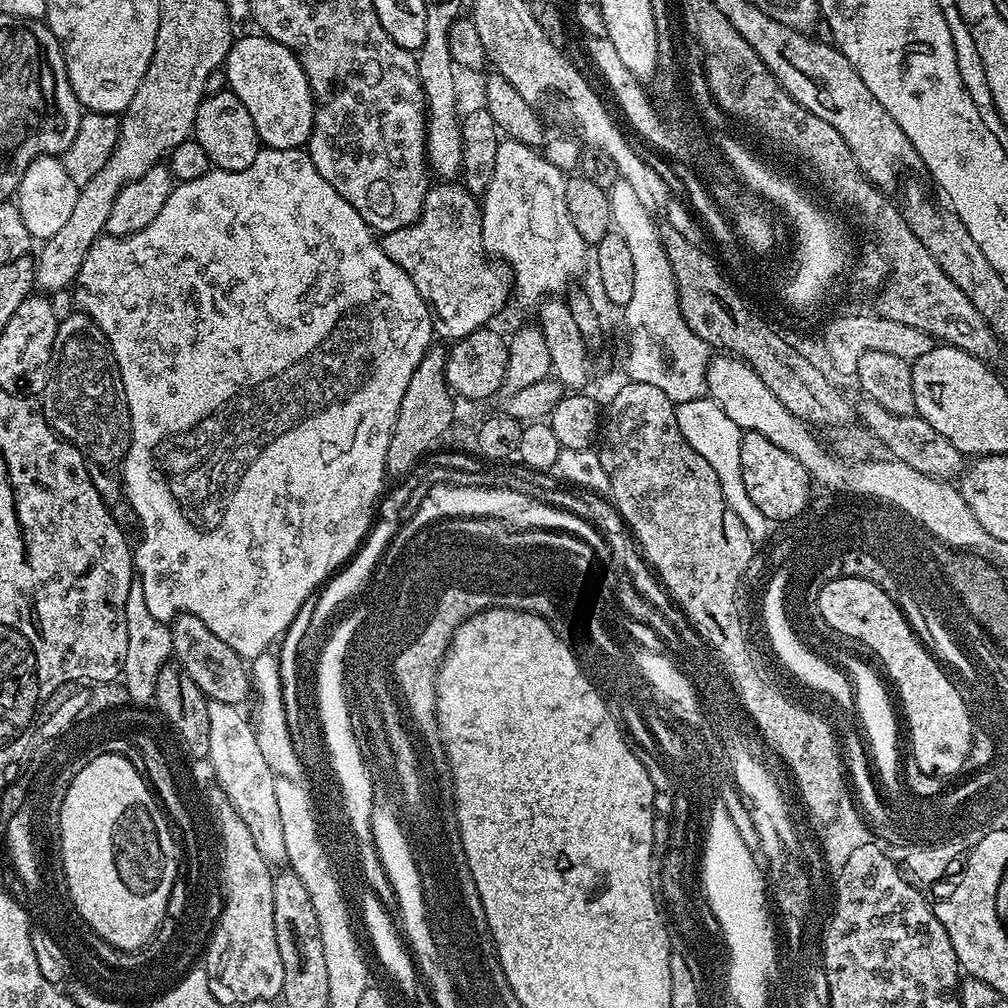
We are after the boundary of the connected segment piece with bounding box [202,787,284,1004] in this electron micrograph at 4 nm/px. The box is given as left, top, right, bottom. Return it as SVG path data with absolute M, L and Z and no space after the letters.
M220 787L209 790L209 806L214 813L214 828L222 844L222 861L228 886L228 899L220 912L219 919L211 931L202 964L208 973L209 981L221 984L232 995L236 1004L256 1004L259 1000L272 1000L284 991L284 963L278 954L278 938L274 934L274 892L272 890L273 871L265 860L262 850L254 843L246 822L234 810Z

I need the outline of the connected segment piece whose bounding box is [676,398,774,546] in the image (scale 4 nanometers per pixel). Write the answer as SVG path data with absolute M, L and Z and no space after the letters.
M708 398L677 404L676 417L678 430L682 430L682 438L696 436L694 450L698 450L698 454L702 454L702 458L710 462L714 474L718 474L718 486L722 486L722 494L730 510L734 510L734 514L742 518L742 526L746 526L746 534L752 539L753 545L757 546L762 539L769 539L774 531L773 521L768 520L766 514L762 514L762 510L754 506L754 502L750 502L750 494L746 494L746 485L742 482L742 450L740 449L742 430L727 417L722 406L718 406Z

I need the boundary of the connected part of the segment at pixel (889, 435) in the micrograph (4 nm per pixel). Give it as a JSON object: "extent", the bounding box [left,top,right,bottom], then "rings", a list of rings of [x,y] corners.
{"extent":[858,398,962,480],"rings":[[[867,398],[861,401],[861,404],[858,404],[858,416],[861,421],[864,419],[863,427],[873,434],[884,448],[888,447],[887,455],[891,459],[906,462],[906,466],[914,466],[914,470],[922,470],[922,474],[934,476],[937,480],[948,480],[951,472],[961,471],[962,453],[953,444],[946,442],[946,438],[942,438],[942,434],[938,434],[938,430],[934,430],[930,422],[915,414],[890,414],[890,410],[882,410],[878,402]]]}

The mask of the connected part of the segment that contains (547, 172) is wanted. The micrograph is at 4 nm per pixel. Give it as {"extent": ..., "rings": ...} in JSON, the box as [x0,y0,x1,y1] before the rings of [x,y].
{"extent":[482,139,589,306],"rings":[[[501,139],[495,155],[494,174],[488,189],[482,195],[482,242],[485,253],[499,258],[512,270],[514,296],[524,304],[536,306],[545,297],[555,297],[569,287],[570,282],[584,268],[584,255],[589,255],[589,245],[578,234],[566,210],[564,193],[565,173],[552,166],[544,154],[528,148],[517,140]]]}

